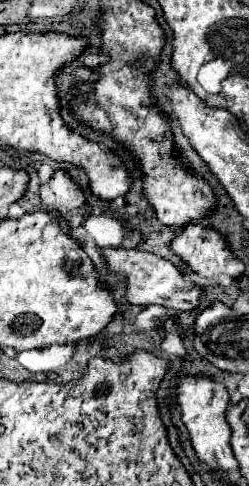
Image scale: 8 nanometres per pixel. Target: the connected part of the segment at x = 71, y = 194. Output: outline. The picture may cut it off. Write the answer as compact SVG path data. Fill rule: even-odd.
M61 169L41 185L41 201L47 209L53 209L67 219L71 227L79 227L91 213L81 187Z

